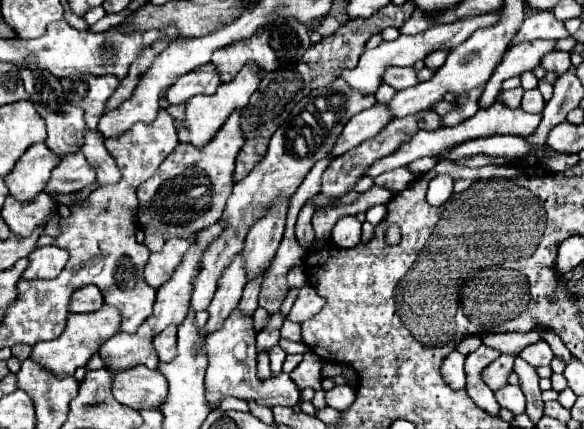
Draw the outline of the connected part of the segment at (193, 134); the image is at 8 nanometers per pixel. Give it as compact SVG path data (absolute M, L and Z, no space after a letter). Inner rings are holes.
M246 66L246 70L240 70L238 76L234 78L234 82L228 84L220 84L218 90L212 96L194 96L190 98L184 106L184 118L176 120L174 118L174 128L178 132L178 140L184 144L192 144L192 146L206 146L210 142L210 138L214 138L214 134L222 128L222 124L230 118L230 114L238 108L238 106L246 106L250 96L254 94L254 90L260 84L260 74L258 70L254 70L254 66Z

